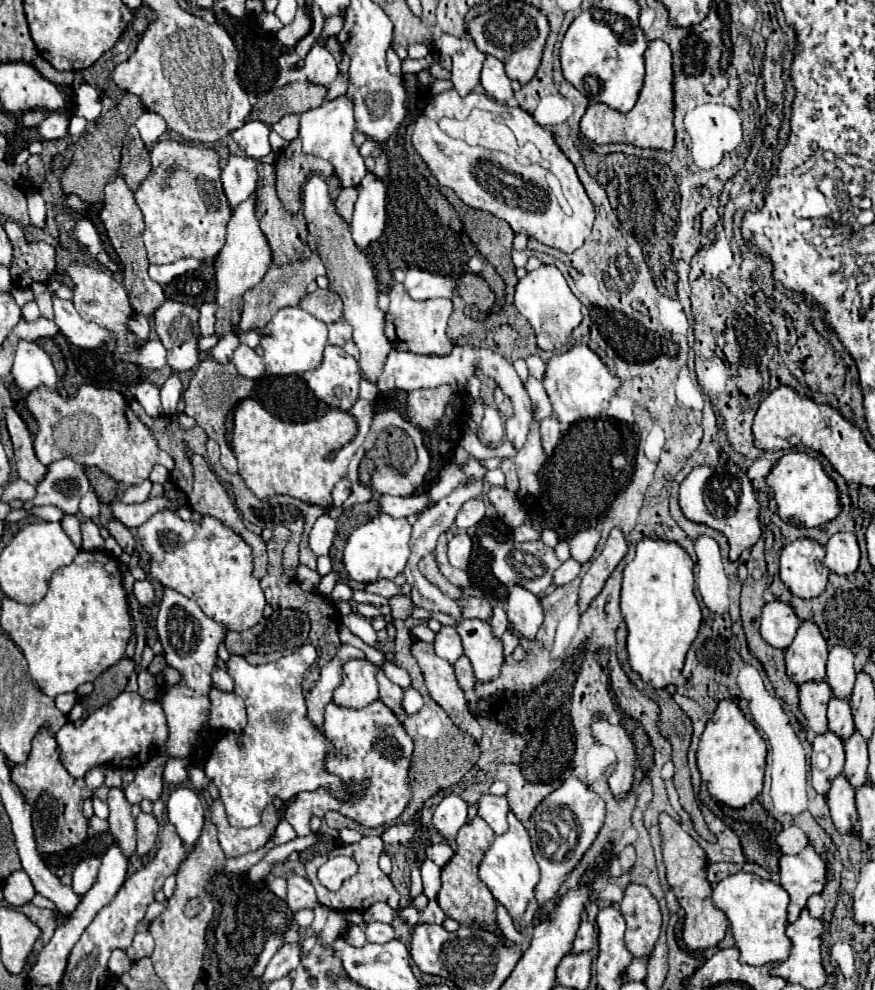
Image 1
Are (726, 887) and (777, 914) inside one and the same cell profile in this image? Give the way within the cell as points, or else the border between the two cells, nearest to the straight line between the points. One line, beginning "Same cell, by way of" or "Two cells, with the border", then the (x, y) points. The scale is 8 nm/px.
Same cell, by way of (769, 909)

